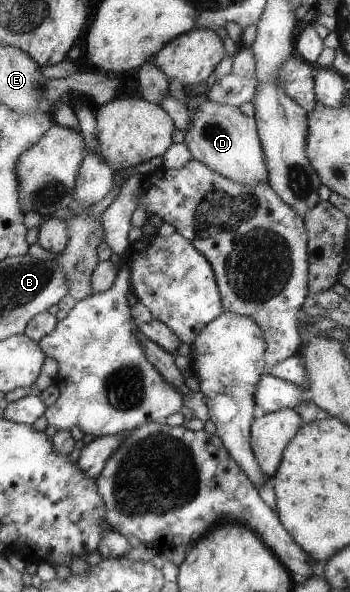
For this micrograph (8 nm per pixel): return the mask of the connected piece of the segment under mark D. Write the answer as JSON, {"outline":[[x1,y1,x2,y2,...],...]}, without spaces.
{"outline":[[209,97,198,108,191,110,191,116,192,125,186,131,183,142,193,158,235,182,246,185,269,182,267,157,255,116,245,114,241,107,221,104]]}

